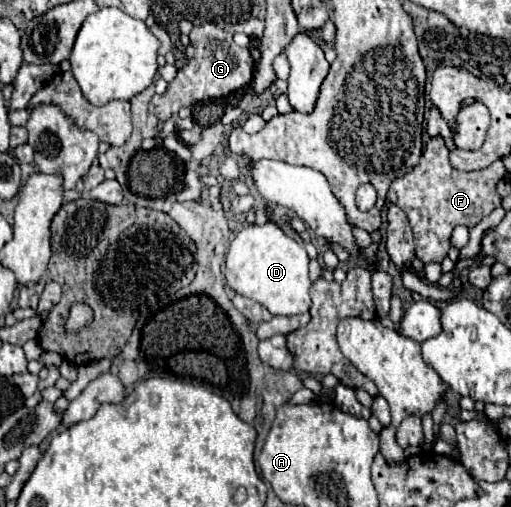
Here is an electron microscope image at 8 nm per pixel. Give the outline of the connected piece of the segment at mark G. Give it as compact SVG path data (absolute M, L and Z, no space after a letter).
M205 23L193 27L189 39L191 39L189 49L185 49L189 63L177 71L177 77L167 87L167 95L173 101L181 105L193 105L205 99L219 99L227 97L231 91L247 87L253 81L253 69L255 69L253 57L249 49L241 49L239 45L235 45L231 33L223 31L215 23Z

